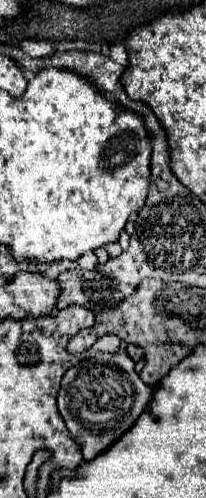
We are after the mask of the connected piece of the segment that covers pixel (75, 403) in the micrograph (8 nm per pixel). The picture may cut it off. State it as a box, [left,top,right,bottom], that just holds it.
[58,351,154,461]

